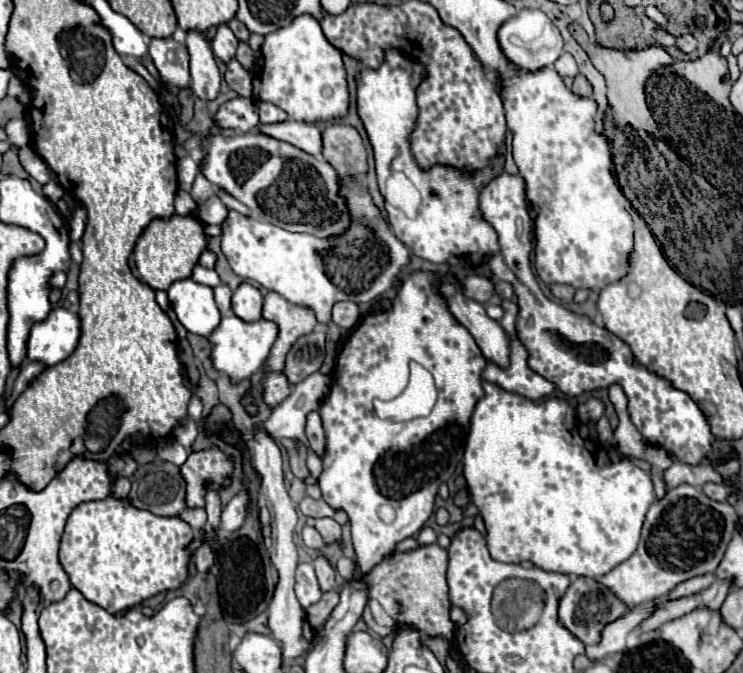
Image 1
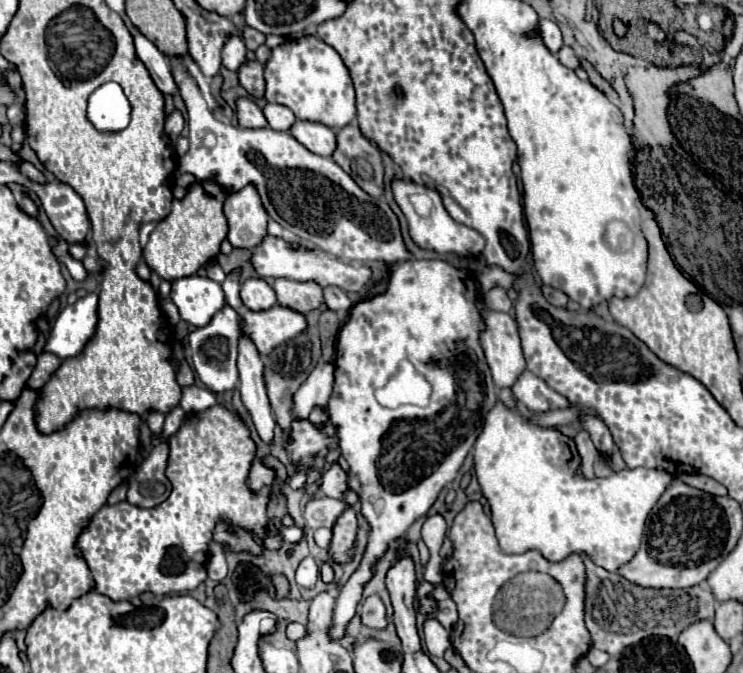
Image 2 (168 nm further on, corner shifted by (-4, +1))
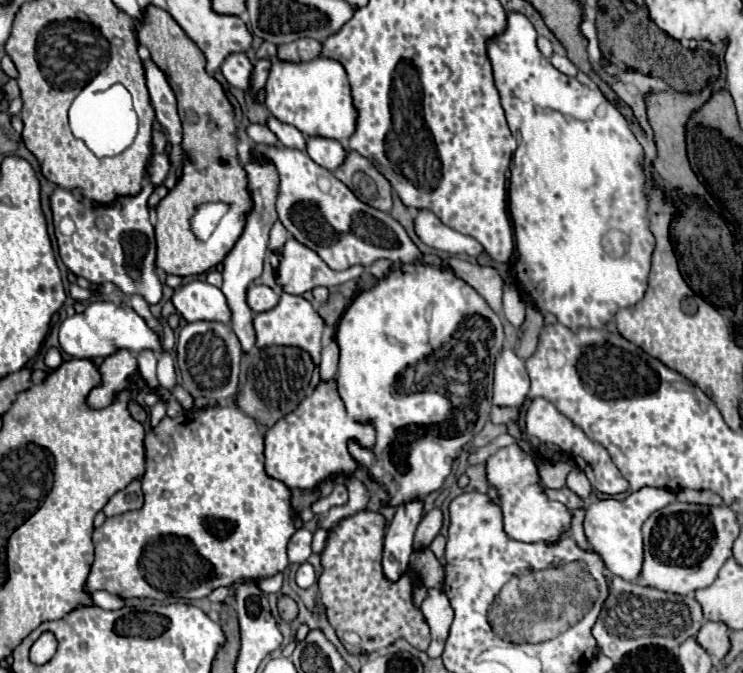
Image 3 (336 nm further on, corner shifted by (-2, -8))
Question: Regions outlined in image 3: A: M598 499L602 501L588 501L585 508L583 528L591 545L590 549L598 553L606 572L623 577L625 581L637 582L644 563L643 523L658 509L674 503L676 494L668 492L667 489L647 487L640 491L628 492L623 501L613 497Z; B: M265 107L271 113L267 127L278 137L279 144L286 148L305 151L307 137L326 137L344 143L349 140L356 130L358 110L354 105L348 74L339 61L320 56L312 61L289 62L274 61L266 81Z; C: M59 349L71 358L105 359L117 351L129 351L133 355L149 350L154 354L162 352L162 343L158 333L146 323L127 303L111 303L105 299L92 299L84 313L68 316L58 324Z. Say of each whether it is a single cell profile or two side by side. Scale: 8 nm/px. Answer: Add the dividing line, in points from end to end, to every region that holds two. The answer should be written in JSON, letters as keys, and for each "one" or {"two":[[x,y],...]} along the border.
{"A":"one","B":{"two":[[270,116],[292,124],[307,136]]},"C":"one"}

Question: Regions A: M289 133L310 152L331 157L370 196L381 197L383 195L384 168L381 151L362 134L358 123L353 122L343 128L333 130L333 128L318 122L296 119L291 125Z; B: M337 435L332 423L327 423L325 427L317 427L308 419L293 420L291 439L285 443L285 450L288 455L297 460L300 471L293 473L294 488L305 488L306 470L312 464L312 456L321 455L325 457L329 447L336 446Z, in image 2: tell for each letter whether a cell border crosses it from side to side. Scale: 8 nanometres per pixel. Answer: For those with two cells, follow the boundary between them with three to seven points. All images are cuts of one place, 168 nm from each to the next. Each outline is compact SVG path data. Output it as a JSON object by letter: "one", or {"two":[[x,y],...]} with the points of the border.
{"A":{"two":[[335,130],[335,148],[331,157]]},"B":"one"}

